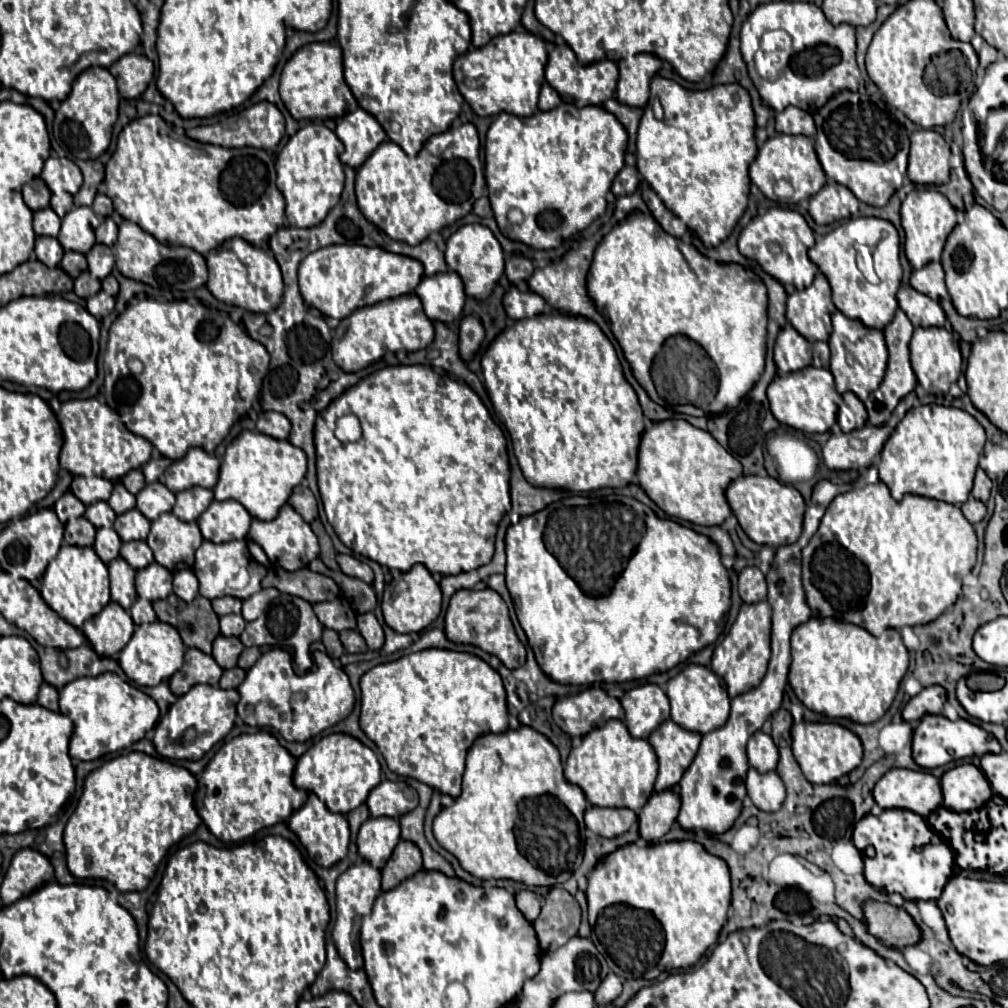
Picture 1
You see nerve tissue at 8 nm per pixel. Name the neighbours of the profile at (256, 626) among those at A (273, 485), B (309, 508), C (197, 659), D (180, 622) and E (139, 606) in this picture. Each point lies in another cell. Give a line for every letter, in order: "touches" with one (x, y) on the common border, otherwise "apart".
A: apart
B: apart
C: apart
D: apart
E: apart

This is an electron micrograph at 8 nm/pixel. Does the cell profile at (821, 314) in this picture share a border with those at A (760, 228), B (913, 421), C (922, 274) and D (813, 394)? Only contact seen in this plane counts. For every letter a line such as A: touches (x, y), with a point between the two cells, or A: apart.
A: touches (806, 286)
B: apart
C: apart
D: apart

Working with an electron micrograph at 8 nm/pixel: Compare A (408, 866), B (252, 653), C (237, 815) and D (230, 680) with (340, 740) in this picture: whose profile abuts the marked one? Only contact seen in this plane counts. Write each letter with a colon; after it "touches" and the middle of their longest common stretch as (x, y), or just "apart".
A: apart
B: apart
C: touches (293, 781)
D: apart

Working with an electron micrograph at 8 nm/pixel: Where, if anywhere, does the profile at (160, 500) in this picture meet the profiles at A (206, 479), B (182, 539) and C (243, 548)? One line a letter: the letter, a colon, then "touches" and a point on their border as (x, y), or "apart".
A: touches (167, 487)
B: touches (160, 514)
C: apart

